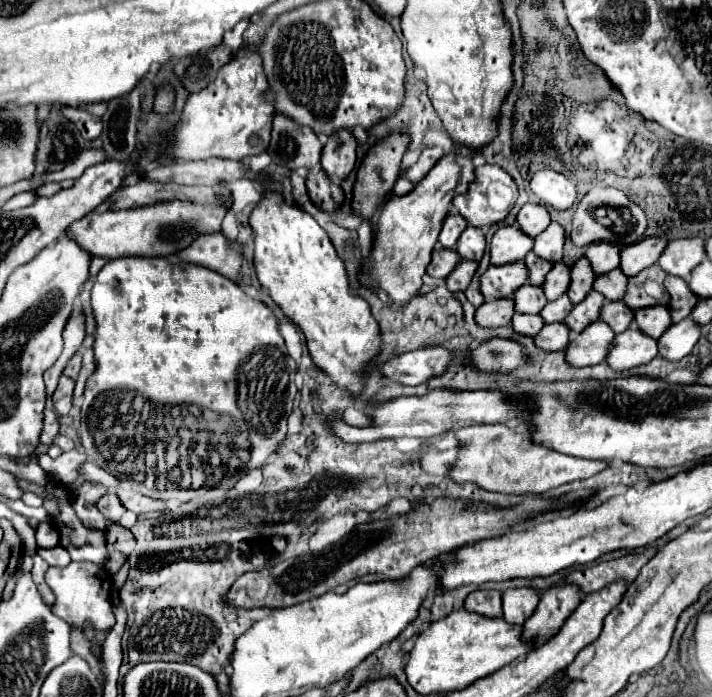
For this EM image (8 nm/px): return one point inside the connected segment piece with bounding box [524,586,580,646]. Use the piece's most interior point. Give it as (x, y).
(556, 604)

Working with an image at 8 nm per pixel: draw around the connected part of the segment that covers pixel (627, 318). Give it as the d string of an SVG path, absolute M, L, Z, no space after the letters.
M622 300L604 302L600 310L600 320L604 320L614 330L614 334L624 332L630 326L632 318L634 318L634 312Z

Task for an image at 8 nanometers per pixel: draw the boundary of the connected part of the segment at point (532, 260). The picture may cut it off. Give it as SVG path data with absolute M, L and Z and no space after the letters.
M528 252L524 258L524 264L528 266L528 278L532 282L532 286L540 286L548 274L548 270L552 268L552 262L544 262L542 258L536 258L534 252Z

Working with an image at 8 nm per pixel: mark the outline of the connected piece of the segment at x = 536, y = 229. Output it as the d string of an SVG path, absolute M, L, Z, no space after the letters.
M524 204L516 216L518 224L520 224L520 230L524 234L528 234L530 238L536 238L540 232L546 230L546 226L552 222L550 220L550 214L546 210L546 206L542 204Z

